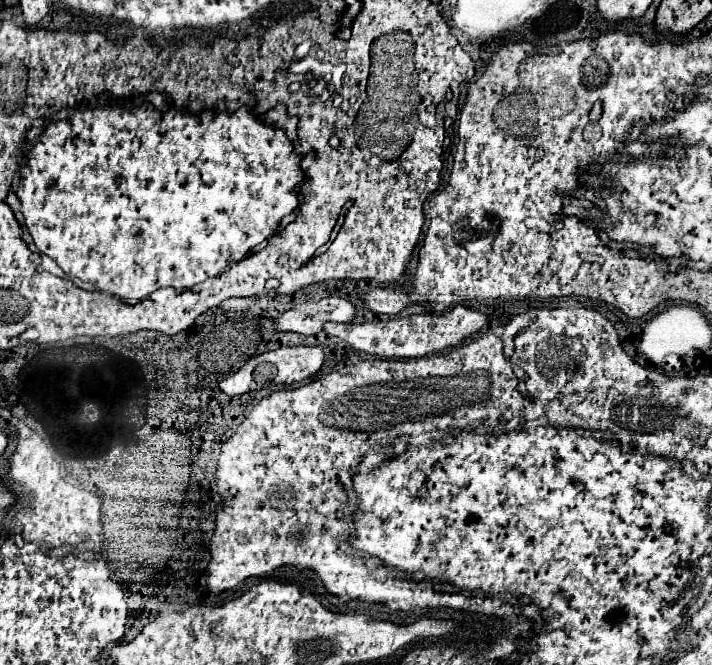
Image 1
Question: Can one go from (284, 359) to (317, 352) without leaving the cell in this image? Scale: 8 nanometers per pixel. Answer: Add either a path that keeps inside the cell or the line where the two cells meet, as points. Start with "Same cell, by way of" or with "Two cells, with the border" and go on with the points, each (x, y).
Same cell, by way of (299, 352)

